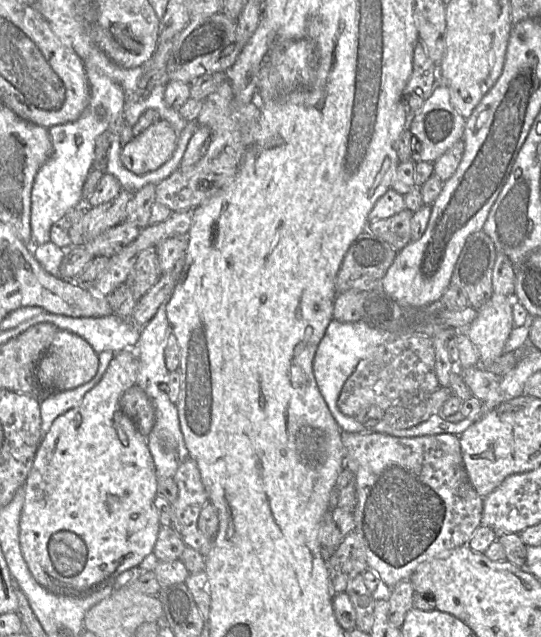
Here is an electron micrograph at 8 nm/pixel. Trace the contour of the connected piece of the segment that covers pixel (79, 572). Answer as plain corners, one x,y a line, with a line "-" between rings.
125,349
117,352
102,379
84,395
81,404
59,415
53,421
36,451
32,467
24,483
25,498
19,523
19,541
23,558
31,575
39,585
52,594
84,598
92,592
112,584
115,578
122,572
133,567
148,564
148,562
154,559
153,549
162,526
158,510
154,505
155,496
158,494
158,475
147,445
147,438
137,430
120,406
120,398
124,392
136,385
137,372
138,358
135,350

